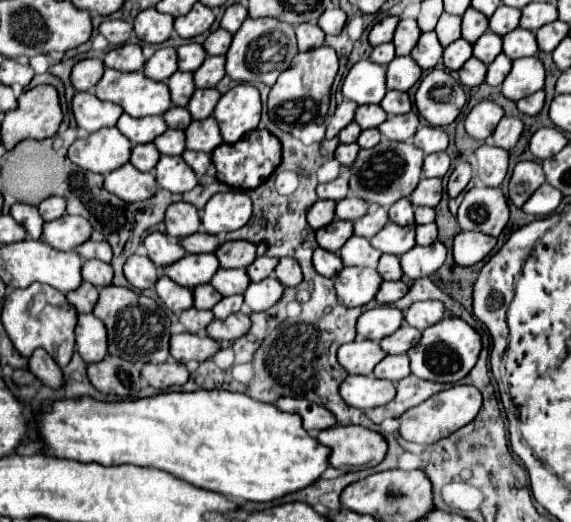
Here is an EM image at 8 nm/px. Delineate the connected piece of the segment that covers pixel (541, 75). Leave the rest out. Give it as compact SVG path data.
M523 57L513 61L513 67L501 85L501 93L511 101L519 101L543 89L543 83L545 83L545 67L541 59Z

